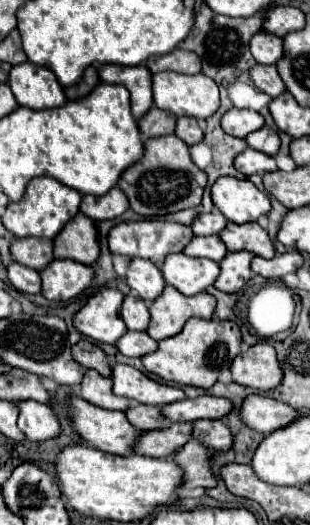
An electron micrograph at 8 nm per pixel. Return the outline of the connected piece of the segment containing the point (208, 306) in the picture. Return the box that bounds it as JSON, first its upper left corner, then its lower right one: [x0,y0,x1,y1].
[147,287,215,339]

